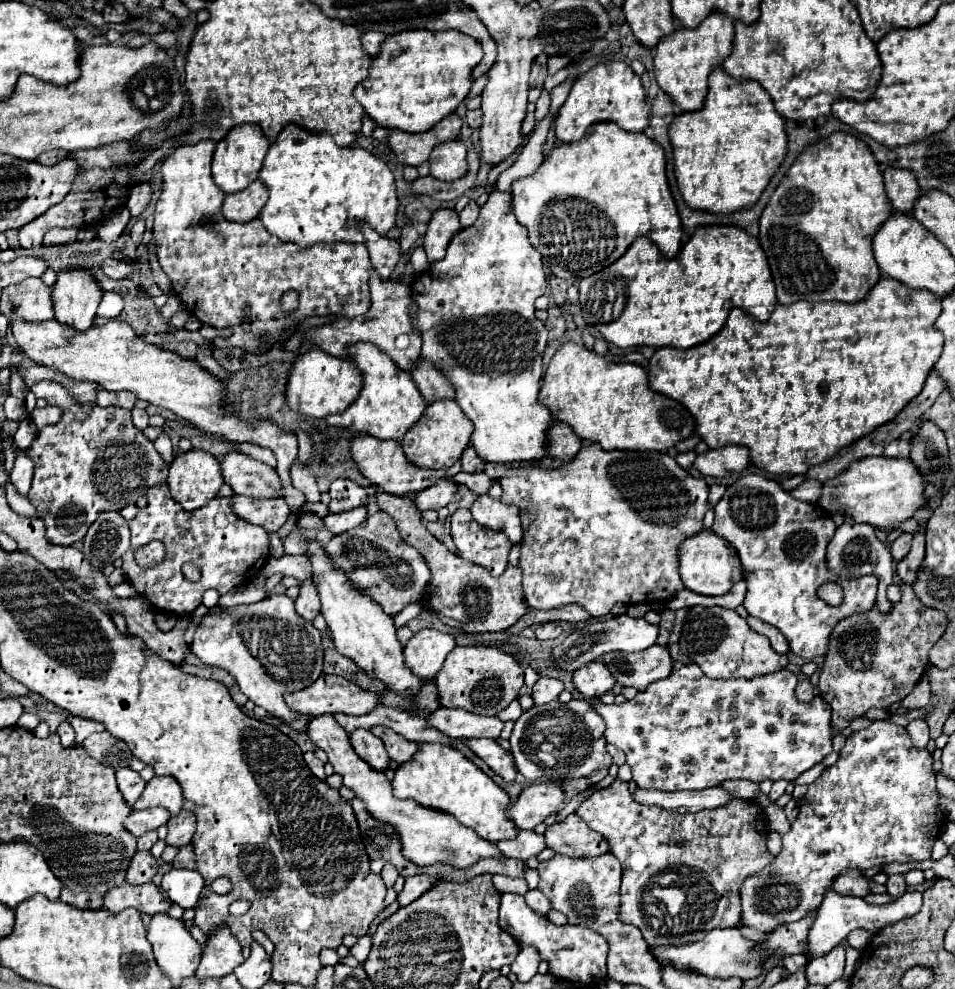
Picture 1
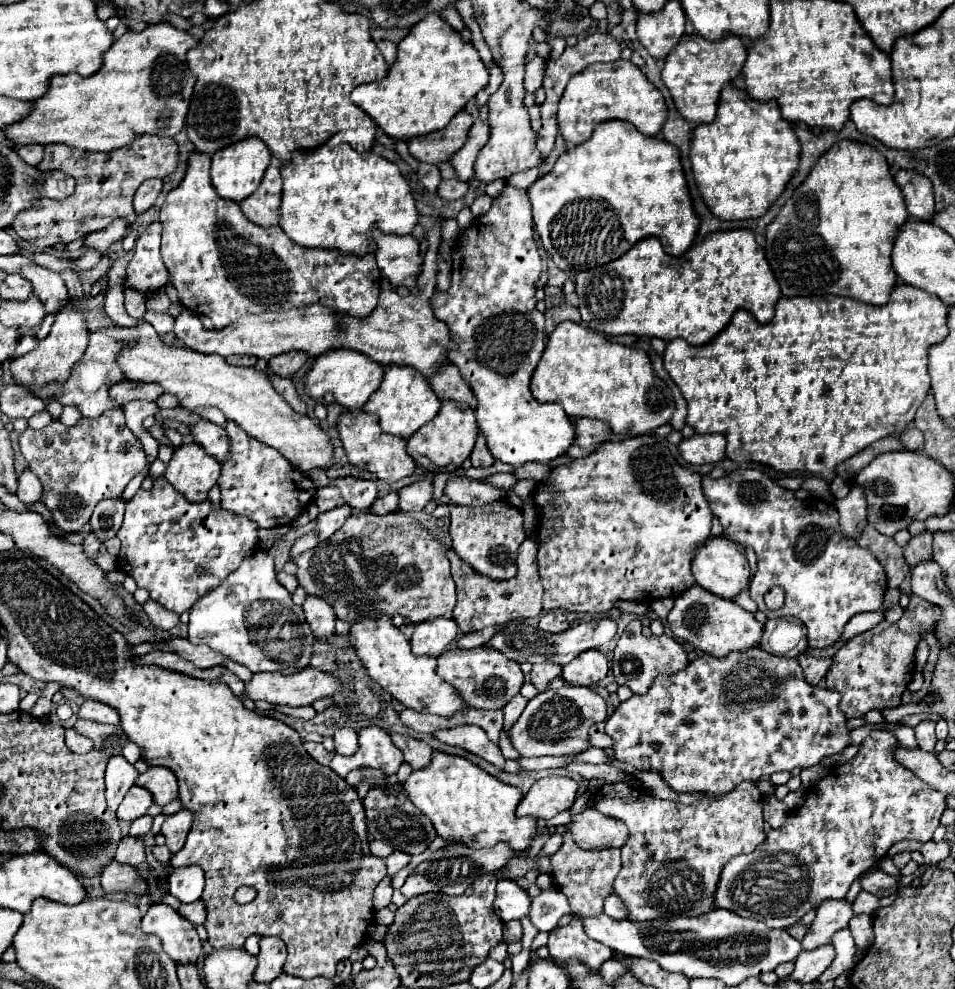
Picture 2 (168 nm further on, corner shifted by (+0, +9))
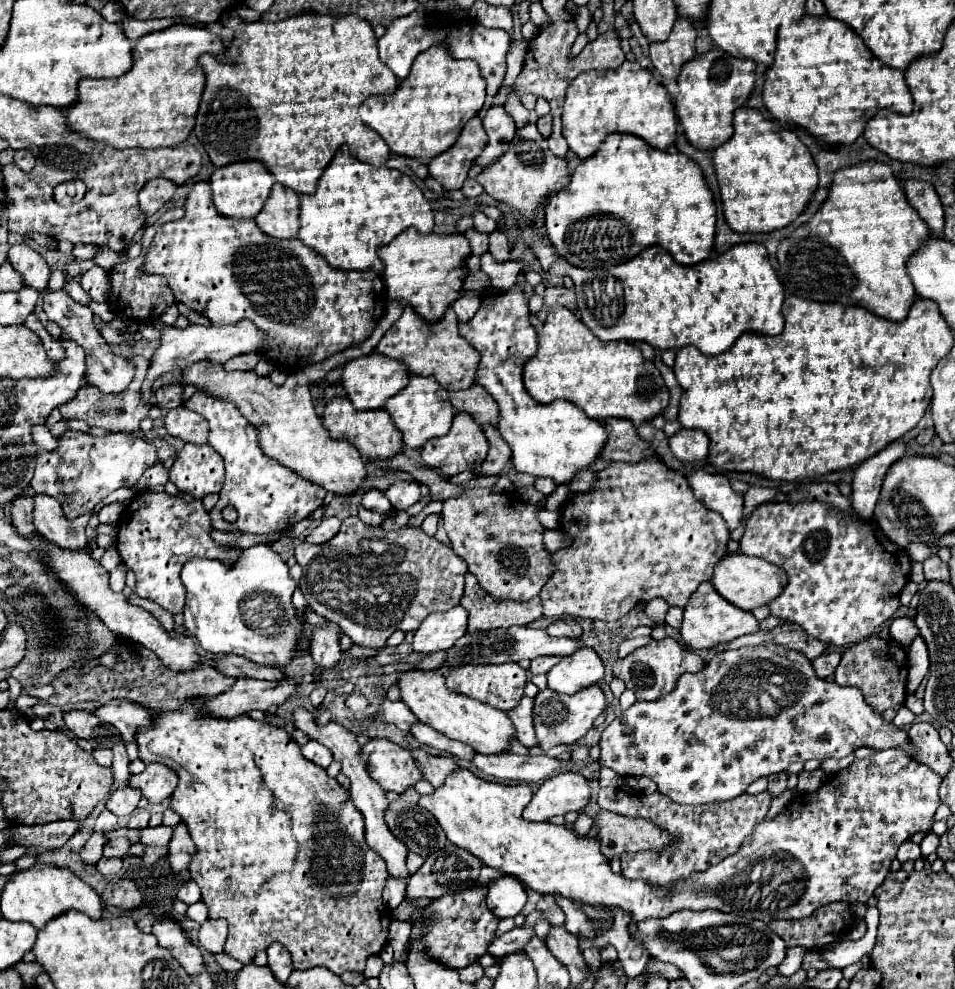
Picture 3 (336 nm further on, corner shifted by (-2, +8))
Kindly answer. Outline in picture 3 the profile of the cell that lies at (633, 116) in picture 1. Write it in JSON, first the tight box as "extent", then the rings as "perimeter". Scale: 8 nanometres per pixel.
{"extent":[563,61,677,159],"perimeter":[[[625,61],[617,69],[609,71],[591,71],[591,73],[581,73],[569,87],[563,103],[563,137],[569,143],[569,149],[579,157],[587,159],[597,153],[599,145],[603,139],[611,133],[629,133],[637,135],[643,141],[647,141],[653,149],[667,151],[671,145],[675,145],[677,139],[677,115],[673,101],[663,87],[663,83],[647,69],[643,69],[637,61]]]}

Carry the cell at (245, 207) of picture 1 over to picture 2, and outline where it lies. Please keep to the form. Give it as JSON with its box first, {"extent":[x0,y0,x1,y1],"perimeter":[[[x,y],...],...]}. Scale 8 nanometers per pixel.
{"extent":[239,164,281,226],"perimeter":[[[271,164],[265,170],[265,176],[257,188],[257,192],[253,192],[253,196],[249,196],[249,200],[241,200],[239,208],[241,212],[255,224],[261,226],[273,226],[279,222],[279,204],[281,204],[281,174],[277,164]]]}

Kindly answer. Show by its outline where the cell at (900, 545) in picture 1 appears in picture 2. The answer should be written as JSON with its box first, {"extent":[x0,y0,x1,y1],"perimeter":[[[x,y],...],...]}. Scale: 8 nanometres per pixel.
{"extent":[903,532,933,566],"perimeter":[[[921,532],[921,534],[913,536],[913,538],[905,544],[903,556],[905,556],[905,560],[907,560],[909,566],[913,566],[913,564],[917,564],[919,560],[931,556],[931,538],[933,538],[931,532]]]}

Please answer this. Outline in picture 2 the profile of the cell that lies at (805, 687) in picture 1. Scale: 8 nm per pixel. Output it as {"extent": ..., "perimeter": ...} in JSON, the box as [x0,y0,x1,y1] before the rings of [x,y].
{"extent":[797,654,831,686],"perimeter":[[[801,654],[797,660],[803,668],[805,680],[813,686],[817,686],[821,682],[821,678],[827,674],[827,668],[831,666],[831,658],[813,658],[813,656]]]}

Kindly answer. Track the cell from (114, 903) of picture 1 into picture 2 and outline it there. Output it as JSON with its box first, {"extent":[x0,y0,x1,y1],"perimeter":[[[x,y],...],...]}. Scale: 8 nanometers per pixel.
{"extent":[101,862,149,896],"perimeter":[[[111,862],[101,874],[101,888],[107,894],[123,892],[123,894],[143,896],[149,892],[149,882],[143,880],[133,866]]]}

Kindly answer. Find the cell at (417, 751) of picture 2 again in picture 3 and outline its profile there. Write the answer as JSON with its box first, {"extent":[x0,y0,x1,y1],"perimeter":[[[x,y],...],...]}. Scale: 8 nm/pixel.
{"extent":[411,749,459,785],"perimeter":[[[417,749],[417,751],[411,751],[413,753],[413,759],[417,761],[419,769],[423,771],[423,777],[433,785],[443,785],[445,777],[455,773],[459,769],[459,765],[451,759],[451,757],[435,757],[435,755],[429,755],[425,753],[423,749]]]}

